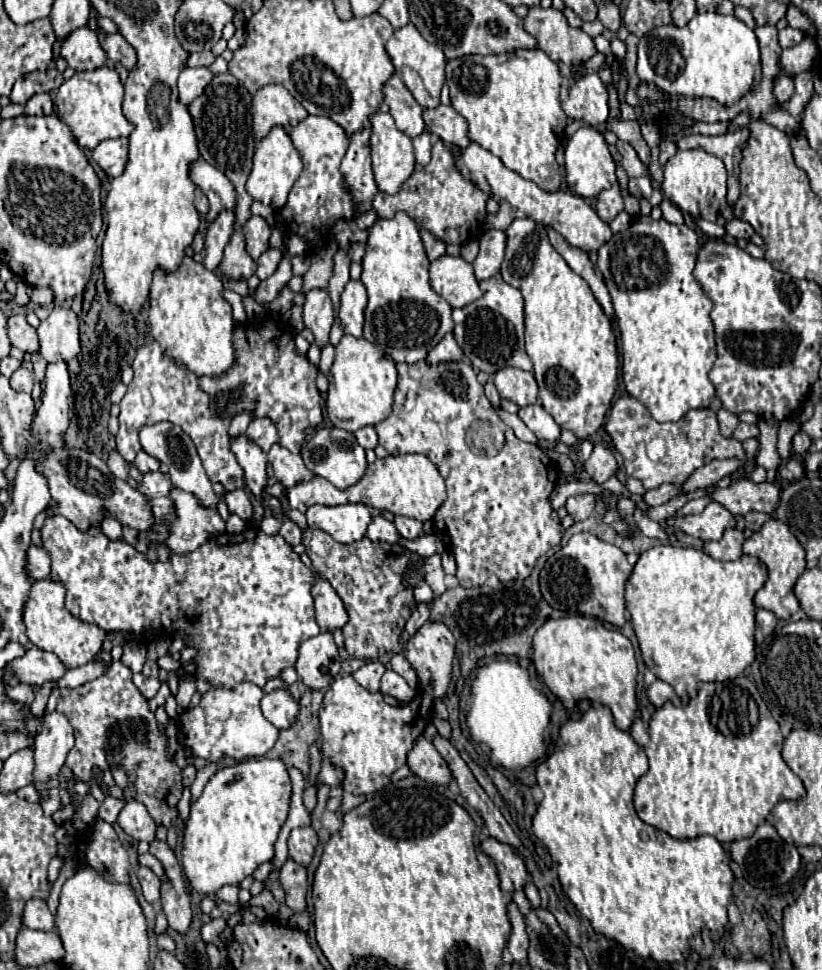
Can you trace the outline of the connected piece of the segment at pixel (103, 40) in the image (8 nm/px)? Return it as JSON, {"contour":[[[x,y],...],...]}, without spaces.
{"contour":[[[98,30],[98,40],[102,50],[106,52],[106,58],[110,62],[122,62],[122,66],[126,66],[128,70],[132,70],[136,66],[136,52],[134,48],[116,32],[116,34],[108,34]]]}

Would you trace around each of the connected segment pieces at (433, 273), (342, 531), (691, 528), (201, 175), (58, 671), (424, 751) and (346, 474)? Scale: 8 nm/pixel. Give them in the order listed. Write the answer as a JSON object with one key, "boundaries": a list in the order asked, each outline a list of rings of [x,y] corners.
{"boundaries":[[[[444,254],[430,264],[430,286],[448,300],[452,308],[462,308],[478,298],[482,290],[474,276],[474,268],[462,256]]],[[[366,504],[344,506],[310,506],[306,512],[308,526],[328,532],[342,544],[362,540],[368,524],[372,522],[372,508]]],[[[710,502],[702,514],[694,516],[680,516],[680,514],[670,514],[668,516],[668,526],[684,532],[684,534],[692,534],[694,538],[702,538],[702,540],[720,540],[726,528],[734,526],[734,516],[722,508],[716,502]]],[[[200,158],[198,162],[192,164],[190,178],[198,188],[202,188],[202,192],[210,200],[210,212],[206,214],[208,222],[214,222],[214,218],[218,218],[218,214],[222,214],[222,210],[234,208],[236,190],[232,186],[232,182],[218,168],[210,166],[208,162],[204,162]]],[[[40,648],[26,650],[22,658],[10,662],[10,668],[20,682],[40,686],[50,680],[60,680],[68,672],[68,668],[62,666],[62,660],[56,654],[44,652]]],[[[424,736],[418,738],[418,742],[414,742],[406,764],[418,778],[430,784],[448,784],[448,780],[452,778],[448,764],[438,754],[434,744]]],[[[318,428],[316,434],[306,440],[302,448],[302,460],[306,462],[308,470],[312,470],[316,476],[330,480],[338,490],[354,486],[354,482],[358,482],[366,470],[364,448],[356,442],[354,434],[340,428]]]]}

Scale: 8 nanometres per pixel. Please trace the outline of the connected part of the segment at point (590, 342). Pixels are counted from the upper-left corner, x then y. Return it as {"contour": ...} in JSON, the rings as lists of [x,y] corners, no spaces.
{"contour":[[[530,218],[514,220],[506,230],[506,238],[506,258],[502,262],[500,274],[524,296],[526,352],[534,364],[542,406],[562,430],[570,430],[574,436],[584,440],[602,428],[606,412],[618,390],[618,348],[612,322],[604,314],[588,282],[578,276],[550,246],[542,224],[536,224]]]}

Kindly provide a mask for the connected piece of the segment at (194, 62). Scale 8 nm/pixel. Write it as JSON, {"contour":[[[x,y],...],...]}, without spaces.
{"contour":[[[202,50],[200,54],[192,54],[186,62],[186,66],[210,66],[216,60],[216,56],[210,50]]]}

